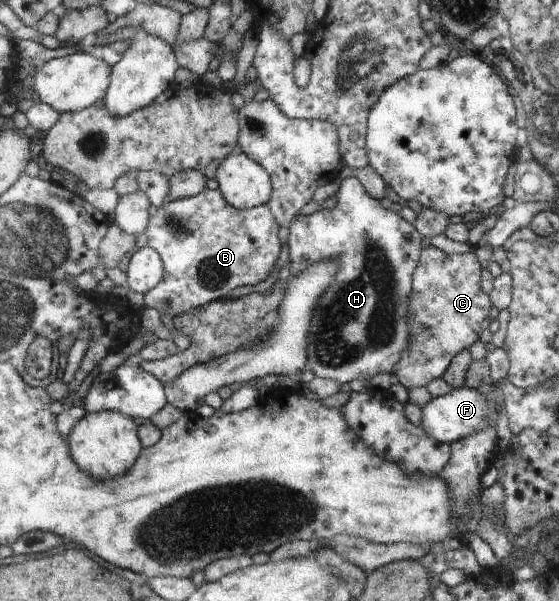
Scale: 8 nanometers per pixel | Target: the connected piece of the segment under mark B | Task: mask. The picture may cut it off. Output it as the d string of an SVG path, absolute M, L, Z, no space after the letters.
M208 187L195 196L181 200L168 200L150 217L145 229L148 246L157 250L164 261L165 275L160 284L144 294L146 307L154 307L161 314L171 315L188 312L196 307L222 300L226 295L242 285L256 285L264 281L280 255L278 241L278 221L268 203L252 209L238 209L225 200L219 189Z

